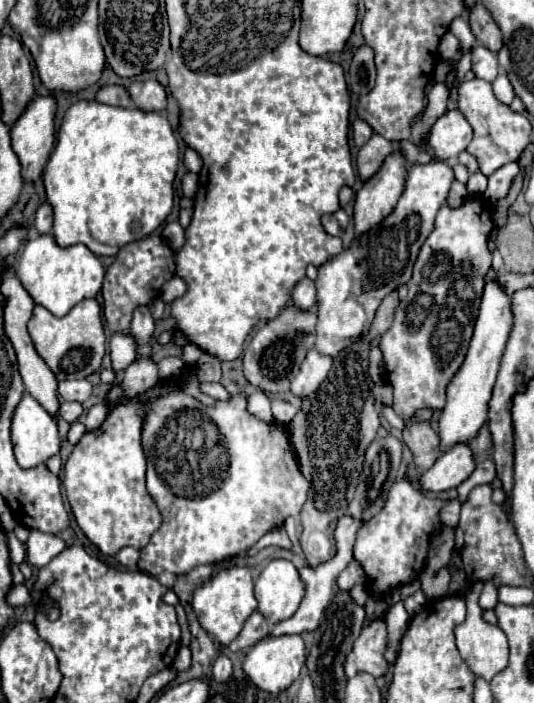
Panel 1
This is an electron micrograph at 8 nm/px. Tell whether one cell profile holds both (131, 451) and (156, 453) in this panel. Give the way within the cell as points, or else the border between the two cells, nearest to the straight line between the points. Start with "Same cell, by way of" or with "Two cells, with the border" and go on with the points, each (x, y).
Two cells, with the border (136, 398), (138, 406), (143, 408), (141, 443), (147, 462), (146, 488), (153, 501), (157, 504), (162, 517), (161, 526), (153, 533)

